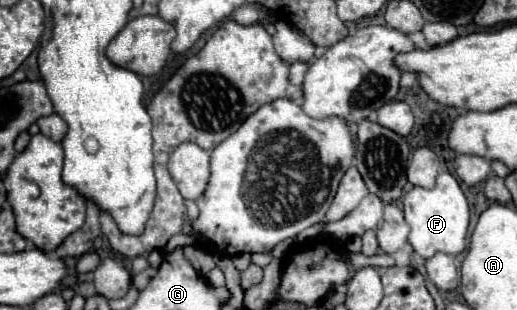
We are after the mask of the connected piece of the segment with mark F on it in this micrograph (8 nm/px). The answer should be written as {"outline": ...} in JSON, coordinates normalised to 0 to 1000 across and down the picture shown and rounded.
{"outline":[[[855,555],[843,581],[839,606],[801,600],[778,632],[778,690],[793,729],[789,781],[801,813],[816,832],[832,832],[843,813],[859,819],[890,819],[901,800],[901,748],[909,723],[909,671],[905,645],[890,606],[890,587],[870,561]]]}

